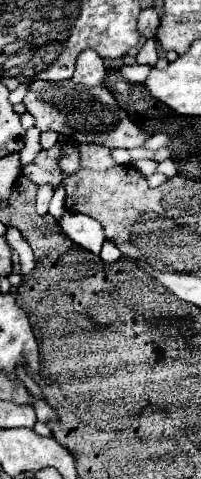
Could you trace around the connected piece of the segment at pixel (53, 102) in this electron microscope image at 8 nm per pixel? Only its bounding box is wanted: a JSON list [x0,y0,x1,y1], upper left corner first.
[25,79,151,149]

